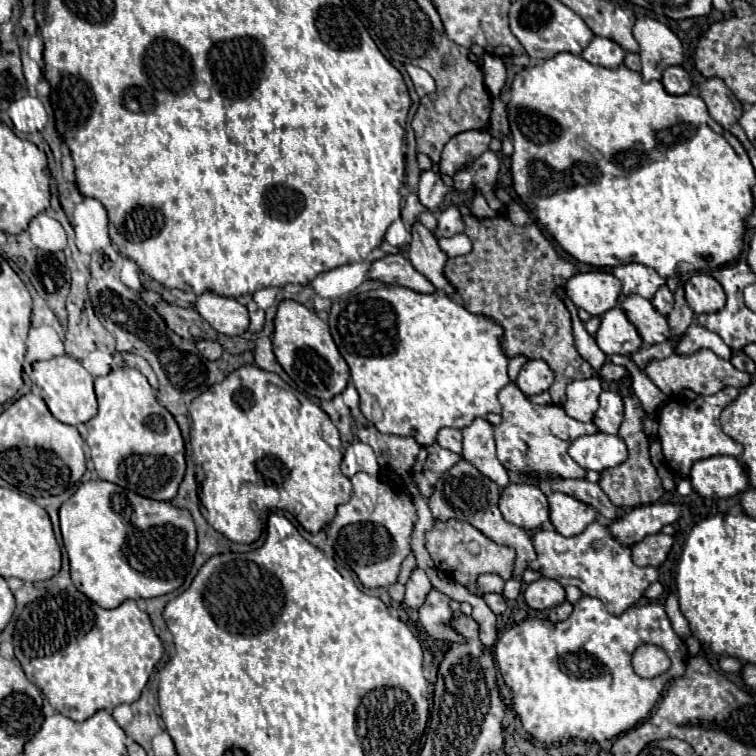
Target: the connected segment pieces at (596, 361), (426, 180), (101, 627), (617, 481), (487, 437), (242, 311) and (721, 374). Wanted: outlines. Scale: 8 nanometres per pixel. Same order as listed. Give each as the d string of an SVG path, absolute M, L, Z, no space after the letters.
M562 288L558 290L558 294L562 296L562 300L566 302L566 306L568 306L568 310L572 312L572 324L574 324L574 340L576 340L576 348L578 348L578 352L580 352L580 356L584 358L584 360L588 360L590 362L590 366L594 368L594 370L600 370L602 366L604 366L604 362L606 362L606 354L598 348L598 344L596 344L596 340L586 332L586 328L584 328L584 324L580 322L580 318L578 318L578 314L576 314L576 306L574 306L574 302L562 292Z
M432 170L422 172L418 198L430 212L436 212L440 208L446 192L448 192L448 186L442 182L442 178L438 174L434 174Z
M74 586L58 594L44 594L20 612L14 648L16 656L32 662L34 680L50 706L76 722L88 720L98 710L112 712L118 704L138 700L164 654L162 642L148 614L140 612L137 600L104 610Z
M624 396L624 406L626 406L626 414L624 414L624 422L620 426L620 436L626 440L628 446L628 460L622 462L616 468L608 468L602 472L602 480L600 480L600 488L604 490L604 494L612 500L612 504L616 508L628 510L628 508L636 508L636 506L644 506L644 504L654 504L658 502L658 498L664 494L664 488L660 484L660 478L656 474L656 468L650 462L650 454L648 454L648 438L642 430L642 406L636 398L628 398Z
M476 418L468 428L462 428L462 458L492 478L500 488L508 486L508 472L496 458L492 424L486 418Z
M206 292L198 296L194 308L220 334L242 336L244 332L248 332L248 324L250 324L248 308L242 306L236 298L226 298Z
M700 350L692 356L678 356L672 354L662 360L650 360L650 364L644 368L646 376L666 394L666 396L676 396L682 390L692 390L696 394L716 394L726 386L734 388L746 388L750 384L750 374L736 370L730 362L718 358L710 350Z

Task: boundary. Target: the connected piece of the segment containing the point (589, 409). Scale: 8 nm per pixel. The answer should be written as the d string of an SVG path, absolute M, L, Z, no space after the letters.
M600 378L572 380L568 384L568 400L564 402L566 414L580 422L592 422L592 418L598 410L600 392L602 392Z

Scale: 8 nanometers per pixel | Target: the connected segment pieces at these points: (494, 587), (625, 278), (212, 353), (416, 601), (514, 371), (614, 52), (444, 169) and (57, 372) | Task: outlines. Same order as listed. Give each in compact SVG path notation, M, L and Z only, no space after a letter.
M480 574L478 582L476 582L476 590L478 594L486 594L486 592L502 592L504 588L504 580L496 574Z
M624 264L612 270L614 276L622 282L622 294L640 294L646 300L652 300L656 290L666 284L666 280L652 268L642 266L642 264Z
M198 340L196 342L196 348L208 360L218 360L222 356L222 352L224 352L224 348L218 342L210 342L210 340Z
M414 568L408 582L406 582L406 596L404 596L404 604L410 608L420 608L426 594L430 592L432 584L426 576L426 572L422 568Z
M516 356L516 358L510 358L510 364L508 364L508 376L510 376L510 382L512 382L512 384L516 382L516 376L518 376L520 368L524 366L524 362L528 362L524 356Z
M596 36L582 52L582 58L586 58L590 64L600 64L602 68L618 68L624 62L626 52L612 40Z
M468 130L460 132L454 136L442 150L442 160L440 160L440 172L442 174L454 174L458 168L464 164L476 160L482 152L488 150L492 136L484 130Z
M64 354L64 356L44 360L44 362L34 362L32 368L34 368L32 380L38 388L42 388L44 402L56 420L76 426L80 422L88 422L98 412L96 394L94 394L94 378L76 358L70 358L68 354Z

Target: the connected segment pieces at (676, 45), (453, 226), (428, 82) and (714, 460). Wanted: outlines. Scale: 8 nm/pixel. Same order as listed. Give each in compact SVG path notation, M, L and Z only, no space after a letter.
M640 18L634 24L634 38L640 44L644 80L660 80L664 68L682 64L682 42L666 24Z
M450 206L446 208L440 218L438 218L438 228L434 230L434 236L436 238L450 238L450 236L456 236L456 234L462 234L464 232L464 222L462 222L462 216L458 212L456 206Z
M408 64L406 66L406 72L412 78L412 84L414 84L414 90L416 90L418 96L426 96L426 94L432 94L436 90L434 78L424 68L418 68L418 66Z
M712 456L692 466L690 482L694 492L706 498L730 498L750 486L748 472L734 456Z

